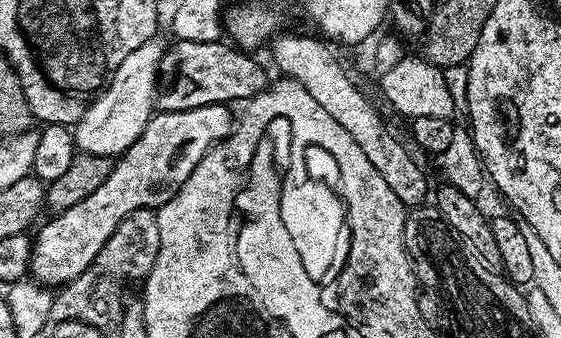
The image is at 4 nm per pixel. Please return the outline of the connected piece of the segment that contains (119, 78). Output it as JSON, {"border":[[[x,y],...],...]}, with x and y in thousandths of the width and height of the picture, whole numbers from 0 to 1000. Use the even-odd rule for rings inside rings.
{"border":[[[276,104],[264,115],[264,127],[250,127],[250,139],[214,186],[196,249],[155,311],[150,340],[130,373],[132,423],[144,450],[203,470],[250,411],[278,322],[278,266],[285,251],[289,169],[298,142],[298,124]]]}

